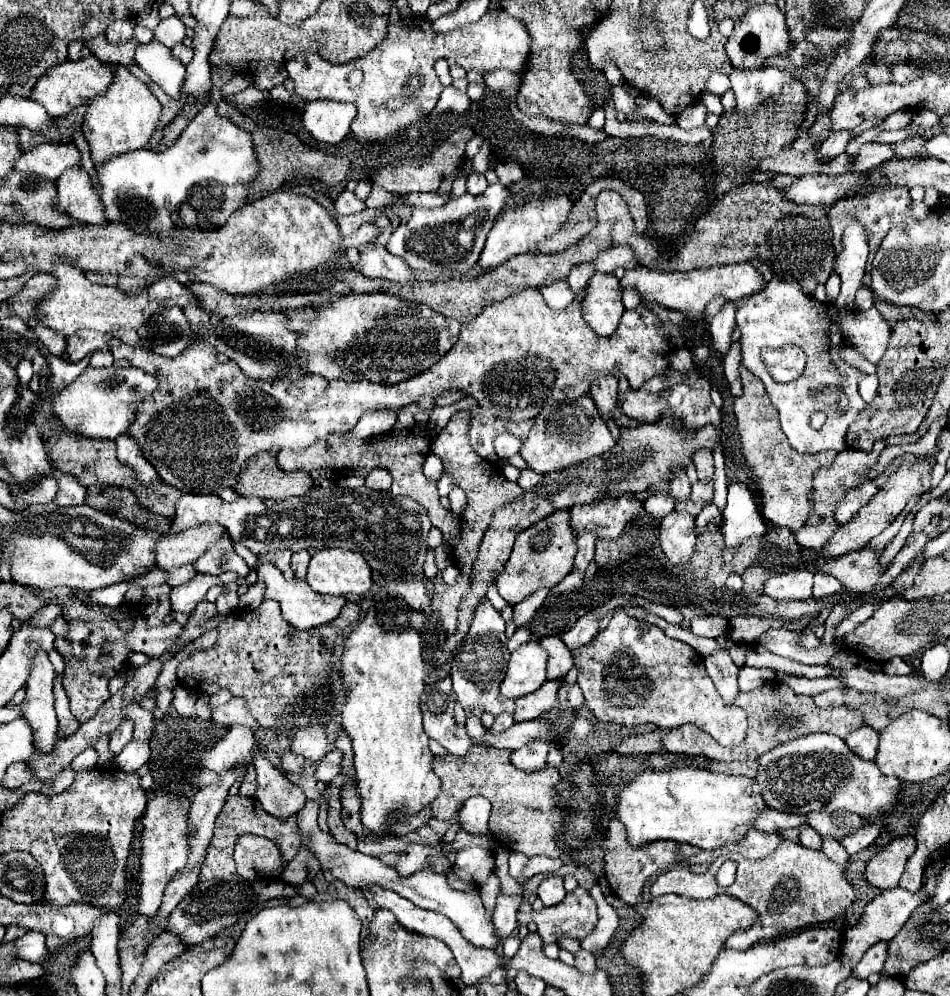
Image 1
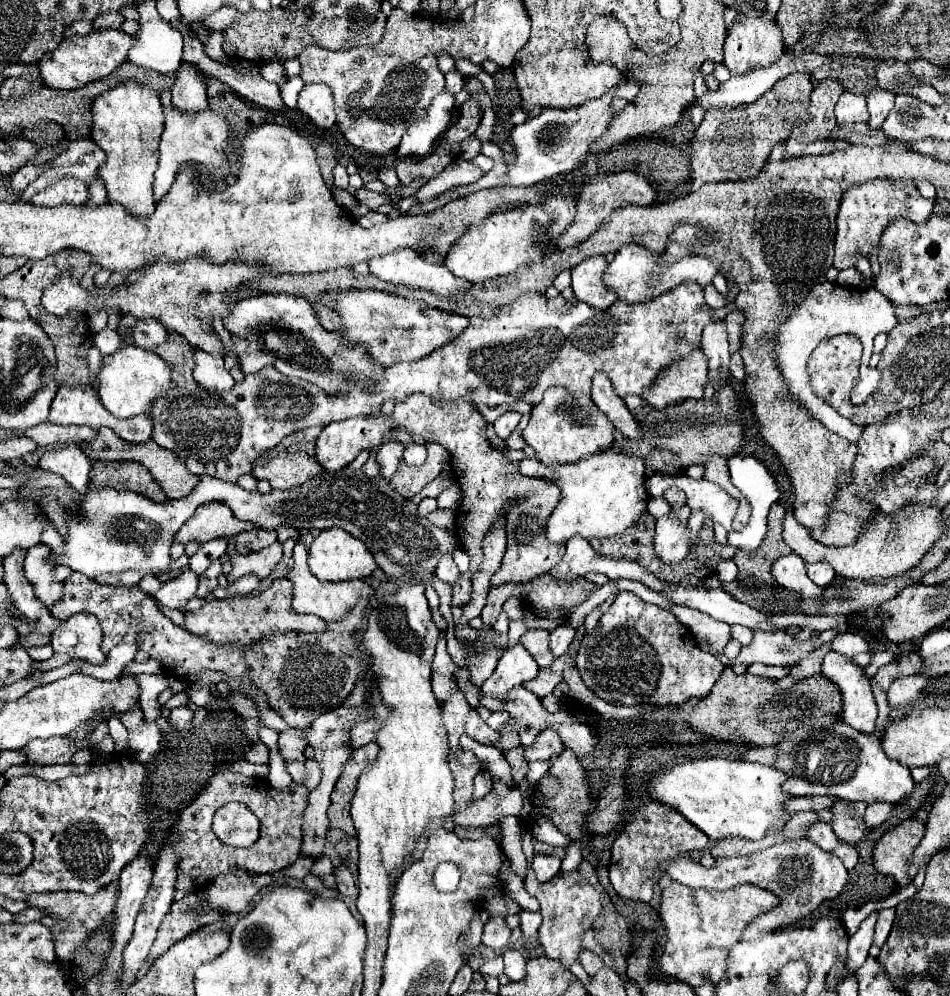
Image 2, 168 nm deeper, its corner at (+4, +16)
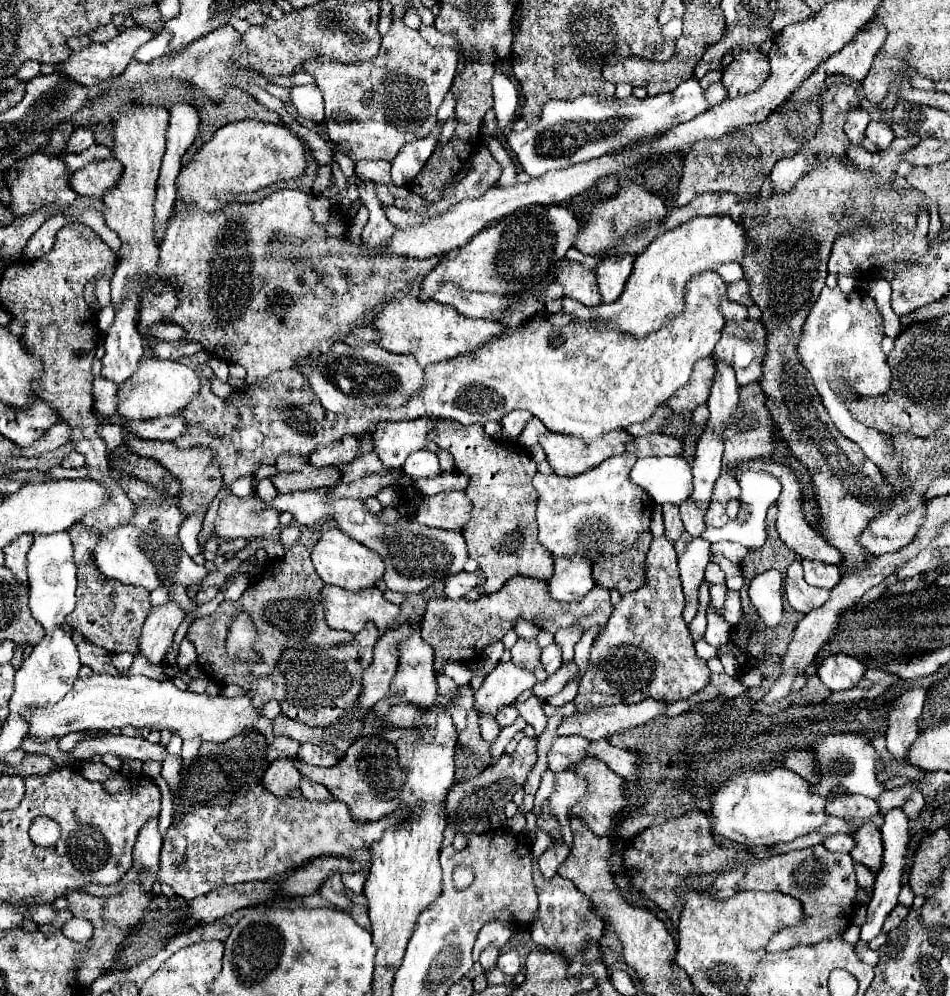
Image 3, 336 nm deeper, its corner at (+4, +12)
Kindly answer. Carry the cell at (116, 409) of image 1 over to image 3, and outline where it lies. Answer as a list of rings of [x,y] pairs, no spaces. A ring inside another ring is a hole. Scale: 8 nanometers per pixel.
[[[143,358],[139,362],[139,368],[135,370],[135,376],[119,384],[117,414],[129,420],[151,420],[159,416],[171,416],[181,412],[197,392],[199,392],[199,378],[193,368],[171,360]]]

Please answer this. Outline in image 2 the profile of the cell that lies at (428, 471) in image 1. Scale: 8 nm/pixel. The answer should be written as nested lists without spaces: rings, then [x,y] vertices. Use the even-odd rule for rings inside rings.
[[[409,444],[405,448],[405,462],[407,464],[413,464],[413,466],[419,466],[423,464],[427,458],[427,450],[423,444]]]

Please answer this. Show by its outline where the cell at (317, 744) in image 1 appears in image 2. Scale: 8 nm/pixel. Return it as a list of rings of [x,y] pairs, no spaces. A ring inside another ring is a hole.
[[[297,732],[279,734],[279,752],[281,752],[283,760],[297,760],[303,754],[305,746],[307,746],[307,742]]]

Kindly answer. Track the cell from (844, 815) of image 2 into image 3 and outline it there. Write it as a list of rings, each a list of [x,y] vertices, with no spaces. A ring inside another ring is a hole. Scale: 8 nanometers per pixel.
[[[865,822],[853,836],[855,848],[849,852],[855,862],[865,864],[869,870],[879,870],[883,864],[883,842],[881,832],[873,822]]]

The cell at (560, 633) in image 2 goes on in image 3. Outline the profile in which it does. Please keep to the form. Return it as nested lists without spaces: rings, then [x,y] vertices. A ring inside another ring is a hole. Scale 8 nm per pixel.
[[[551,642],[547,648],[543,648],[541,662],[543,662],[547,674],[555,674],[559,670],[559,666],[563,664],[563,660],[561,660],[561,646]]]

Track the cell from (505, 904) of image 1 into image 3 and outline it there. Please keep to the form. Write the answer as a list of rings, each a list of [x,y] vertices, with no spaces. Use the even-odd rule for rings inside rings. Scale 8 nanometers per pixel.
[[[487,946],[483,952],[481,952],[481,958],[479,958],[479,962],[481,962],[481,966],[485,968],[485,972],[489,972],[493,966],[495,966],[495,962],[497,962],[497,956],[499,956],[499,948],[497,946]]]

